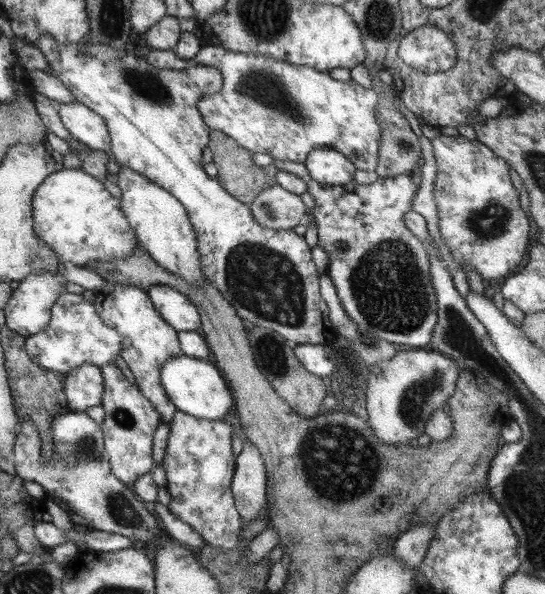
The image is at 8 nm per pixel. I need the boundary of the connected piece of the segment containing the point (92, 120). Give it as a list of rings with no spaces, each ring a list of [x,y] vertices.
[[[52,102],[58,111],[61,121],[73,138],[86,144],[91,150],[110,153],[110,132],[104,119],[90,107],[81,102]]]

